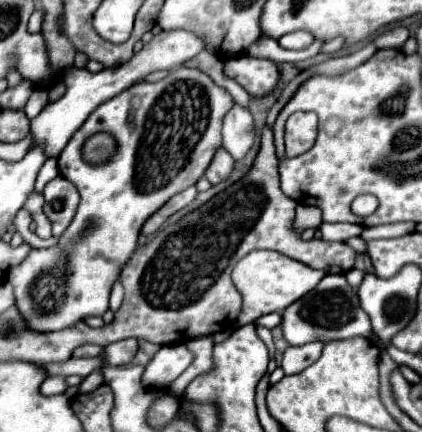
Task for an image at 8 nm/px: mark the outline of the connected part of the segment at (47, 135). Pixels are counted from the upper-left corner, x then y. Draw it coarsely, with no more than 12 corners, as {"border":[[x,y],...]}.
{"border":[[187,30],[159,32],[127,64],[71,68],[67,92],[31,120],[31,148],[57,158],[105,100],[205,48]]}

